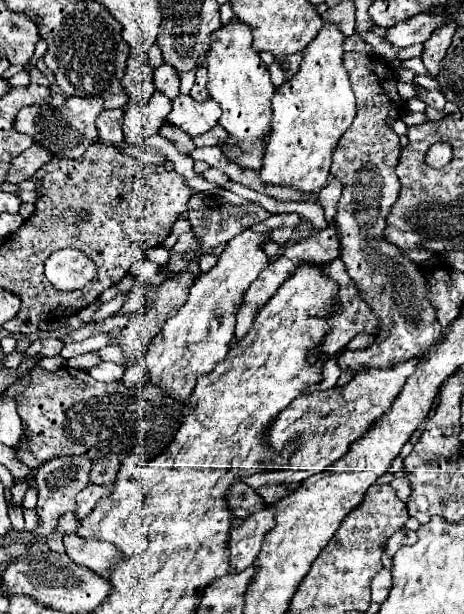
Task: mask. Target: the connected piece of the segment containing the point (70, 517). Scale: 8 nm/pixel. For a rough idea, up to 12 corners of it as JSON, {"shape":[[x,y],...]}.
{"shape":[[74,513],[60,517],[56,531],[68,535],[76,533],[78,519]]}

